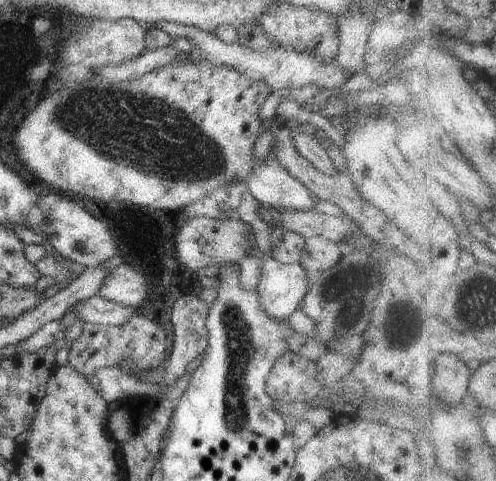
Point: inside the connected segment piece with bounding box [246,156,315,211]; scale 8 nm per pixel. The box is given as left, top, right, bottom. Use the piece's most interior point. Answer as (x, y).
(271, 183)

